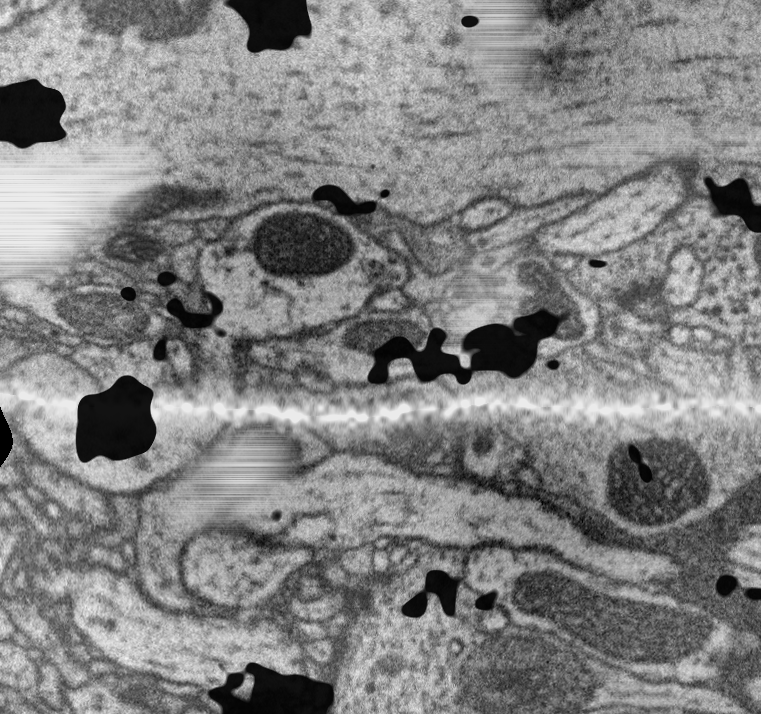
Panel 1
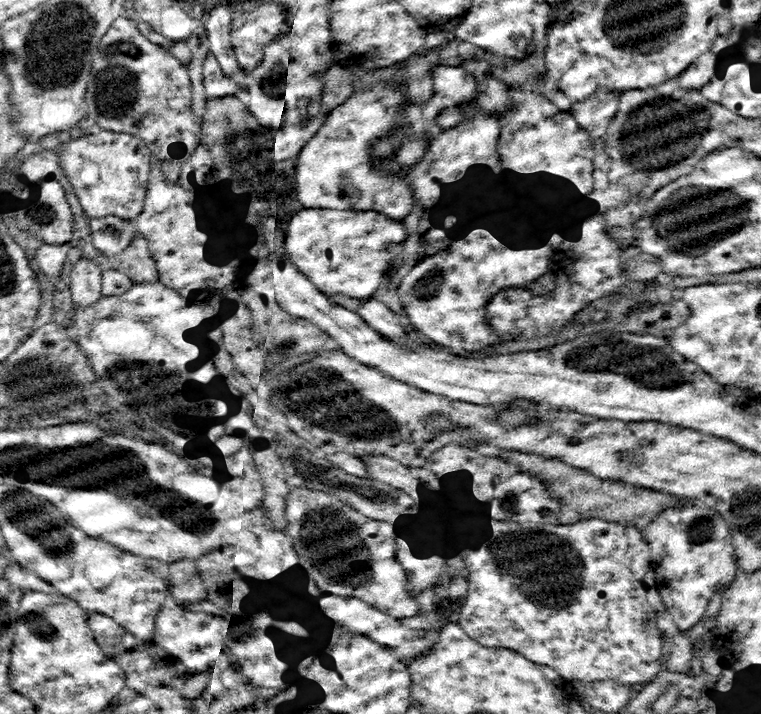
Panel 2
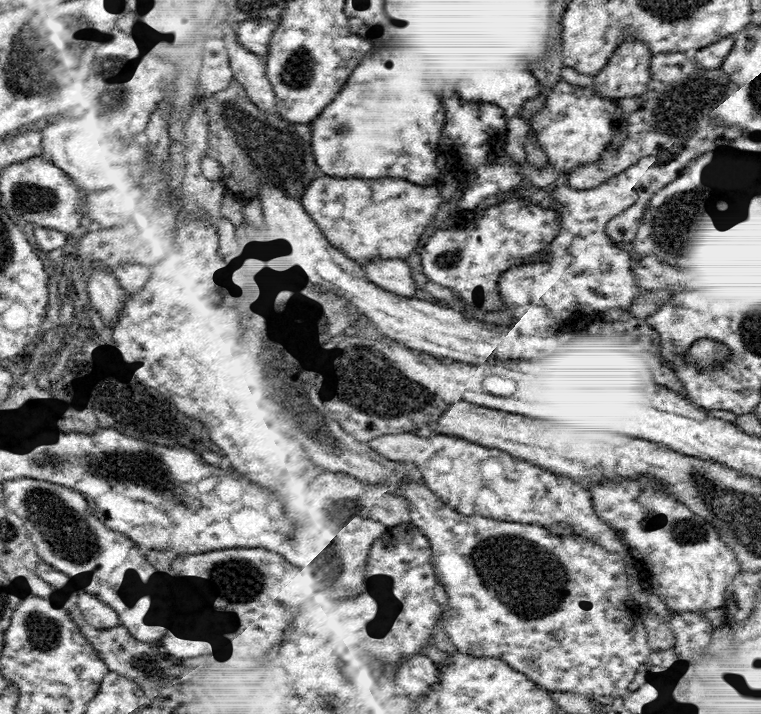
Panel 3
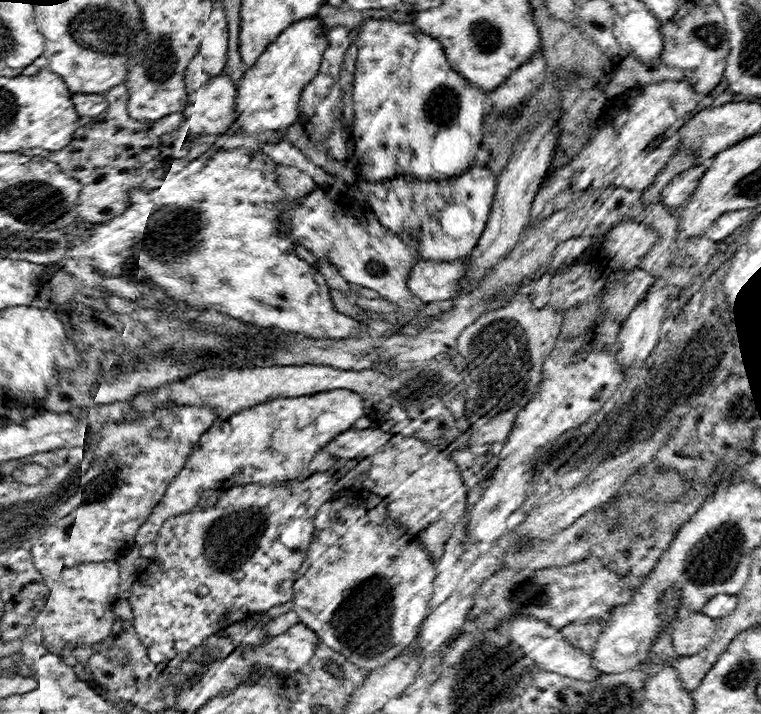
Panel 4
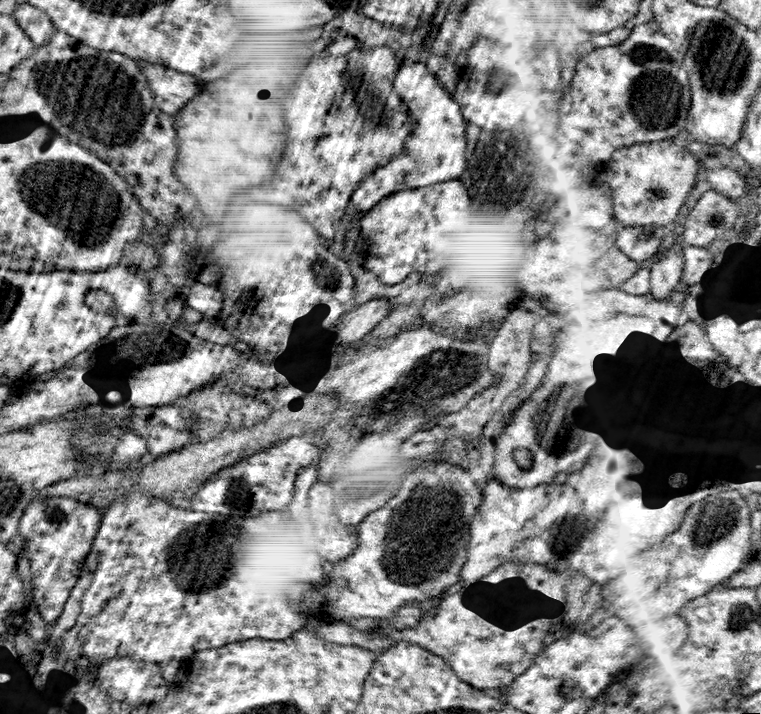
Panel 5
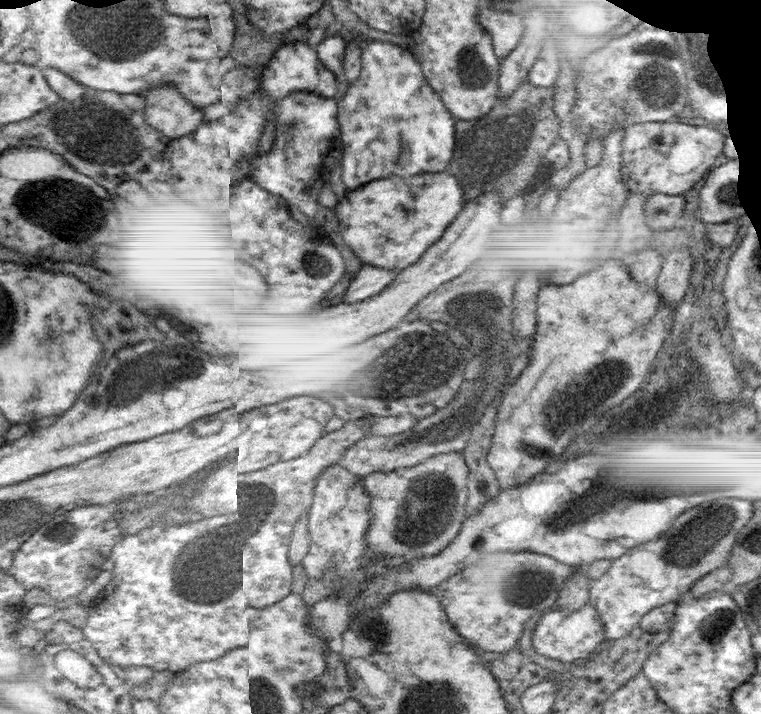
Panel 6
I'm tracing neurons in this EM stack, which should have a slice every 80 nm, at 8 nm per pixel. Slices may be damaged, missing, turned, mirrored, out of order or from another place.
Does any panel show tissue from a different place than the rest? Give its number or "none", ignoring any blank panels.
1

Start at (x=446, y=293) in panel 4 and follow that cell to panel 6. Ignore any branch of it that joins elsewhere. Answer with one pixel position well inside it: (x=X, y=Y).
(x=369, y=282)

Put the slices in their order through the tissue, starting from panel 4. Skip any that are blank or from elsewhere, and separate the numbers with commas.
4, 3, 6, 2, 5

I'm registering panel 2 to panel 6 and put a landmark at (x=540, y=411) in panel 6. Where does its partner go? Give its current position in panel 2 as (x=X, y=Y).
(x=205, y=410)

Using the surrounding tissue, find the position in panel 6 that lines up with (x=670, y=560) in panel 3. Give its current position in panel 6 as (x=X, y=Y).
(x=76, y=553)

